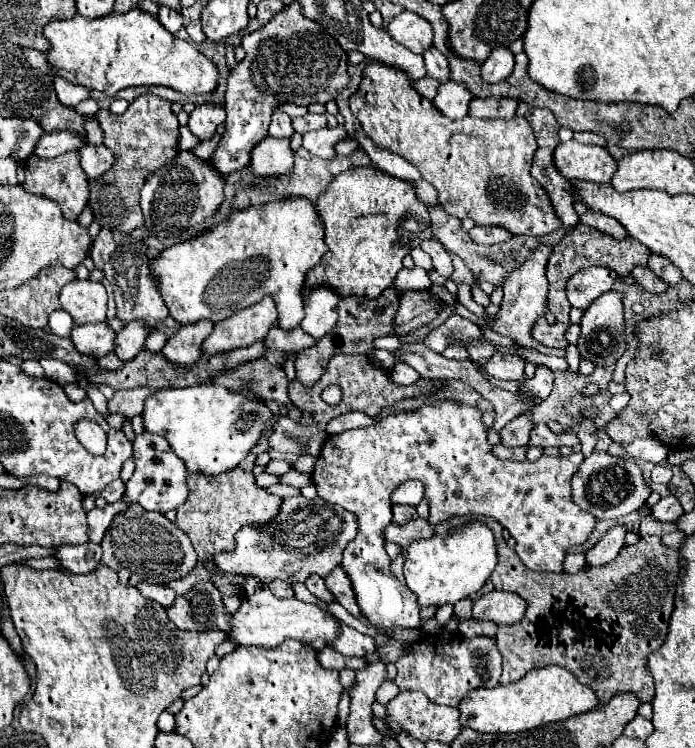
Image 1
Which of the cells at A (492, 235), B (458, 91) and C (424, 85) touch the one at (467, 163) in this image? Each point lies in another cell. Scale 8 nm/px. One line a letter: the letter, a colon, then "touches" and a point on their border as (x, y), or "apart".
A: touches (497, 225)
B: touches (446, 115)
C: touches (419, 93)

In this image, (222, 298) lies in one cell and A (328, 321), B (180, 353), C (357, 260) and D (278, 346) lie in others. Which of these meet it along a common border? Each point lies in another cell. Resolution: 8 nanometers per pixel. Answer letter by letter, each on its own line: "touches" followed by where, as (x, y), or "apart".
A: touches (303, 306)
B: touches (198, 320)
C: touches (324, 243)
D: touches (286, 328)

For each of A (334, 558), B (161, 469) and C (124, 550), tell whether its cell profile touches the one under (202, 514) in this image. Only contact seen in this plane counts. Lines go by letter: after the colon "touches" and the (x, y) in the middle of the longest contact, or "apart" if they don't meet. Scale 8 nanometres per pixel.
A: touches (236, 544)
B: touches (188, 492)
C: touches (192, 547)

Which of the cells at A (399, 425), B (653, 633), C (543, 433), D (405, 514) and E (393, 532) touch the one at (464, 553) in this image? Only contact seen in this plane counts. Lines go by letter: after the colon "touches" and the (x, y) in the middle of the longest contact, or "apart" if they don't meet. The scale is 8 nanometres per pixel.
A: touches (414, 593)
B: touches (496, 546)
C: apart
D: apart
E: touches (419, 539)

